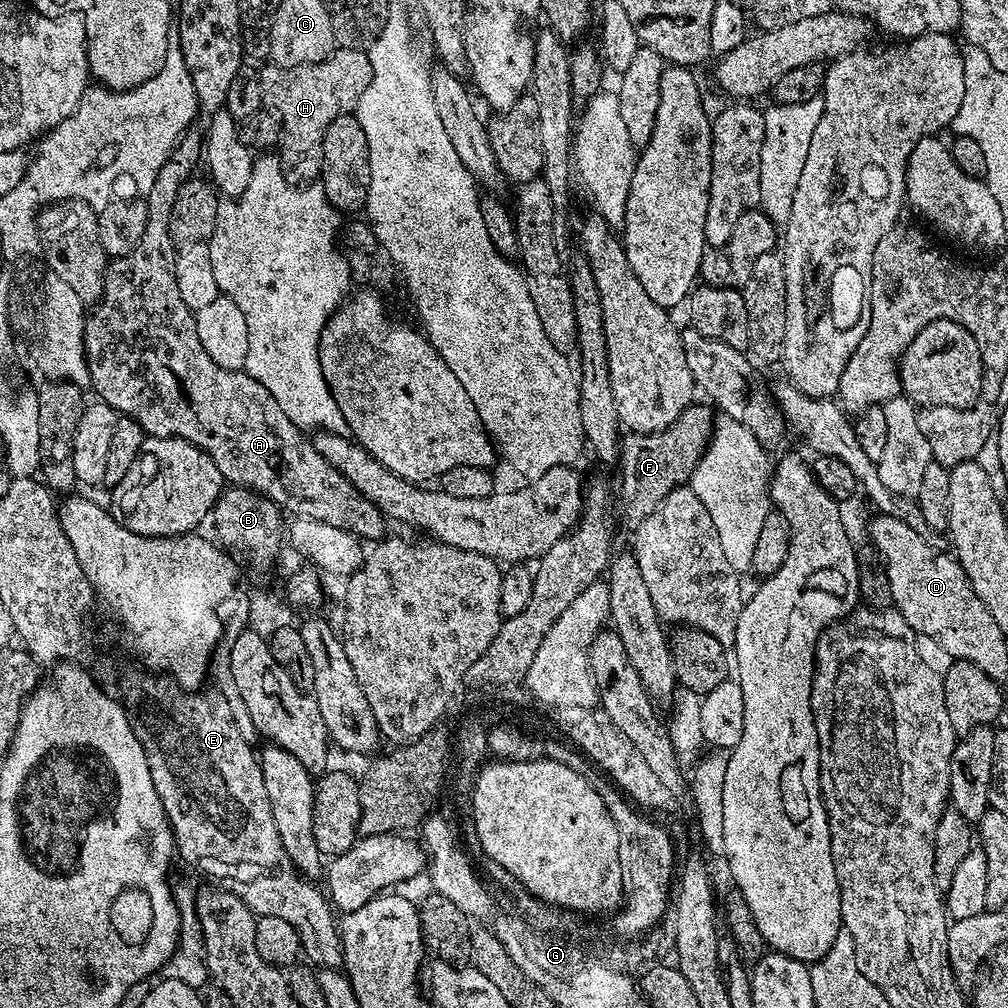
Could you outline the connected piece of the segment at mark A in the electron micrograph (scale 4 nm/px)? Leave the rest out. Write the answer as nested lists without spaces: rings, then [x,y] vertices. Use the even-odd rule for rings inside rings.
[[[193,126],[181,136],[180,141],[172,149],[172,153],[168,155],[168,160],[162,166],[162,170],[158,170],[158,174],[154,178],[154,186],[150,186],[150,190],[146,194],[148,201],[146,231],[142,233],[142,239],[138,242],[138,246],[134,246],[134,250],[130,250],[130,254],[115,257],[108,267],[104,269],[104,292],[84,321],[84,353],[88,359],[90,388],[93,388],[100,395],[97,397],[103,403],[111,406],[120,416],[128,416],[134,422],[138,422],[138,426],[142,426],[142,430],[148,436],[174,436],[177,440],[190,442],[195,448],[205,452],[214,462],[214,466],[218,466],[218,470],[224,475],[225,481],[229,485],[251,488],[253,492],[259,492],[260,495],[265,496],[268,500],[280,505],[285,513],[293,512],[291,514],[293,517],[326,522],[330,526],[348,529],[361,541],[372,540],[371,542],[379,542],[385,539],[386,536],[386,532],[384,532],[384,524],[386,524],[384,513],[376,508],[374,502],[368,501],[343,474],[315,449],[313,441],[305,435],[297,424],[290,422],[290,418],[286,418],[286,413],[282,410],[282,406],[278,406],[278,402],[274,402],[270,390],[266,390],[266,386],[262,386],[262,382],[258,382],[248,372],[243,370],[235,372],[234,370],[226,370],[222,366],[218,366],[218,362],[214,362],[214,358],[210,358],[210,354],[206,354],[206,349],[202,346],[202,342],[198,342],[198,330],[196,329],[196,317],[193,309],[188,308],[186,302],[182,302],[182,294],[178,294],[178,282],[176,281],[176,254],[178,248],[173,241],[172,231],[170,230],[170,214],[174,214],[174,198],[178,198],[178,190],[195,173],[192,171],[196,168],[196,159],[198,161],[201,159],[204,150],[205,133],[201,129],[199,132],[198,128]]]

